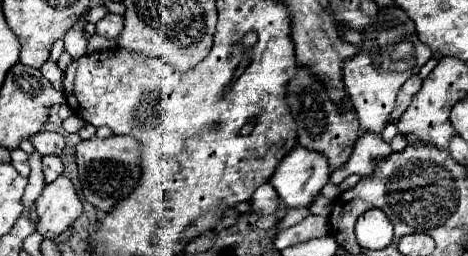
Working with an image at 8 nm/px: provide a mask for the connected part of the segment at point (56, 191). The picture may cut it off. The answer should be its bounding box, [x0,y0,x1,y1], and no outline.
[35,175,83,239]

